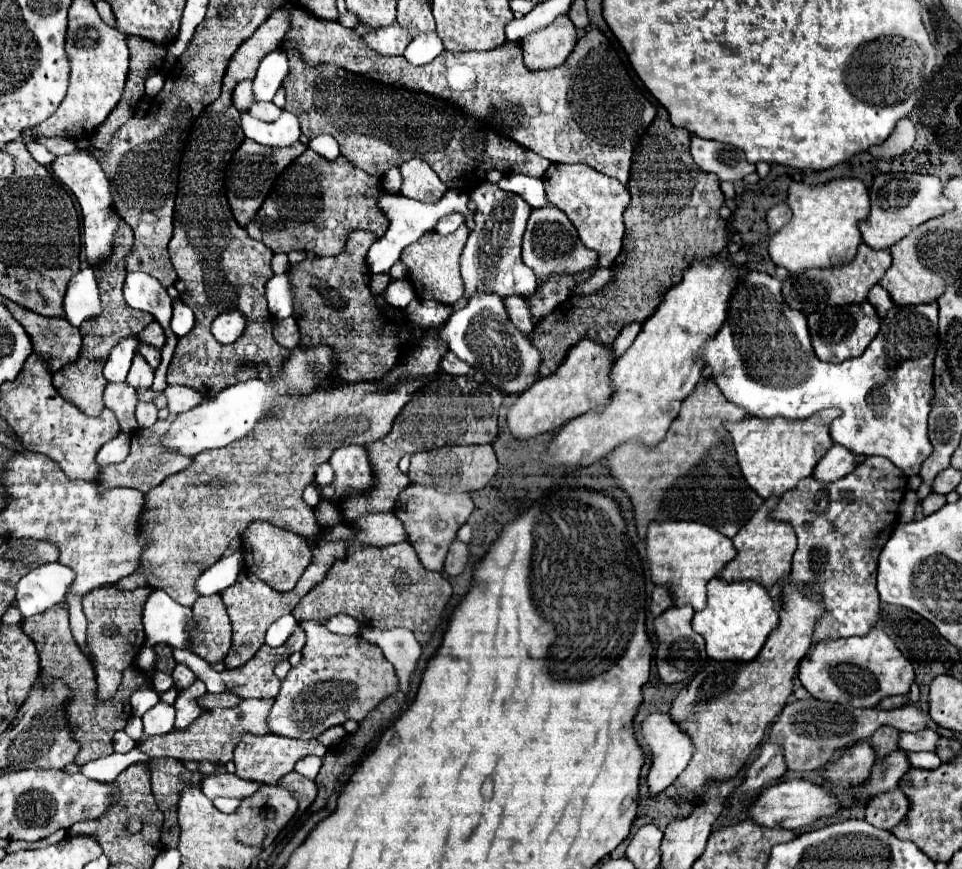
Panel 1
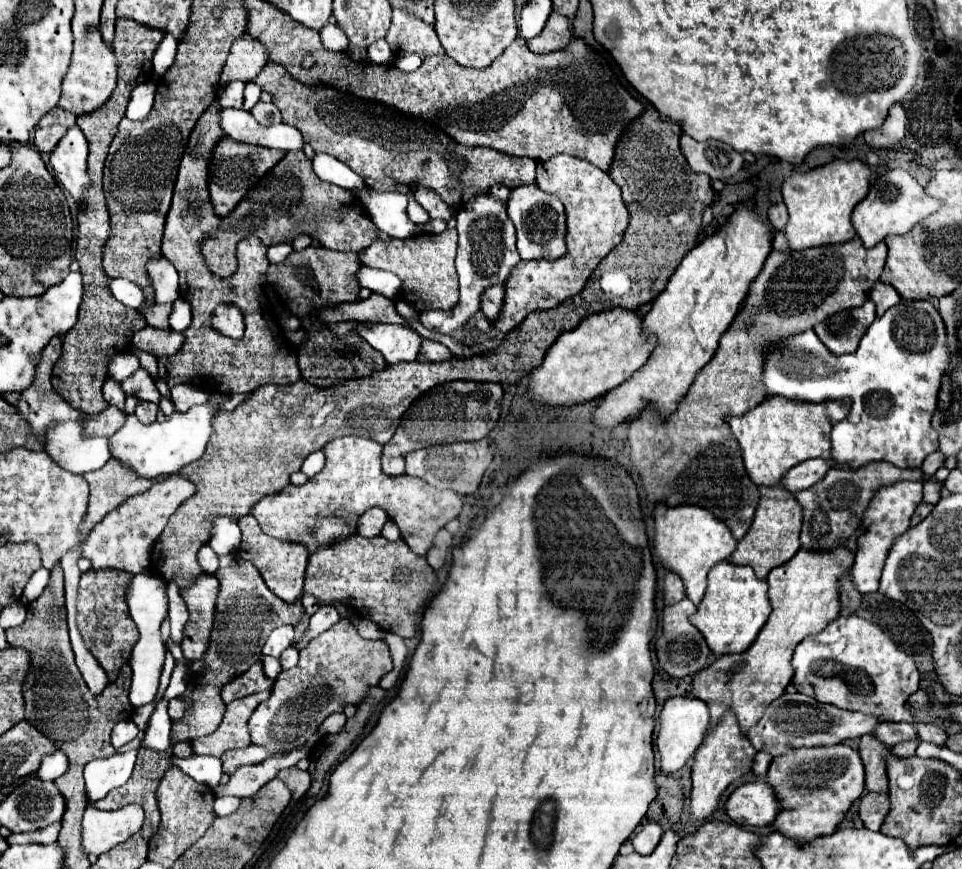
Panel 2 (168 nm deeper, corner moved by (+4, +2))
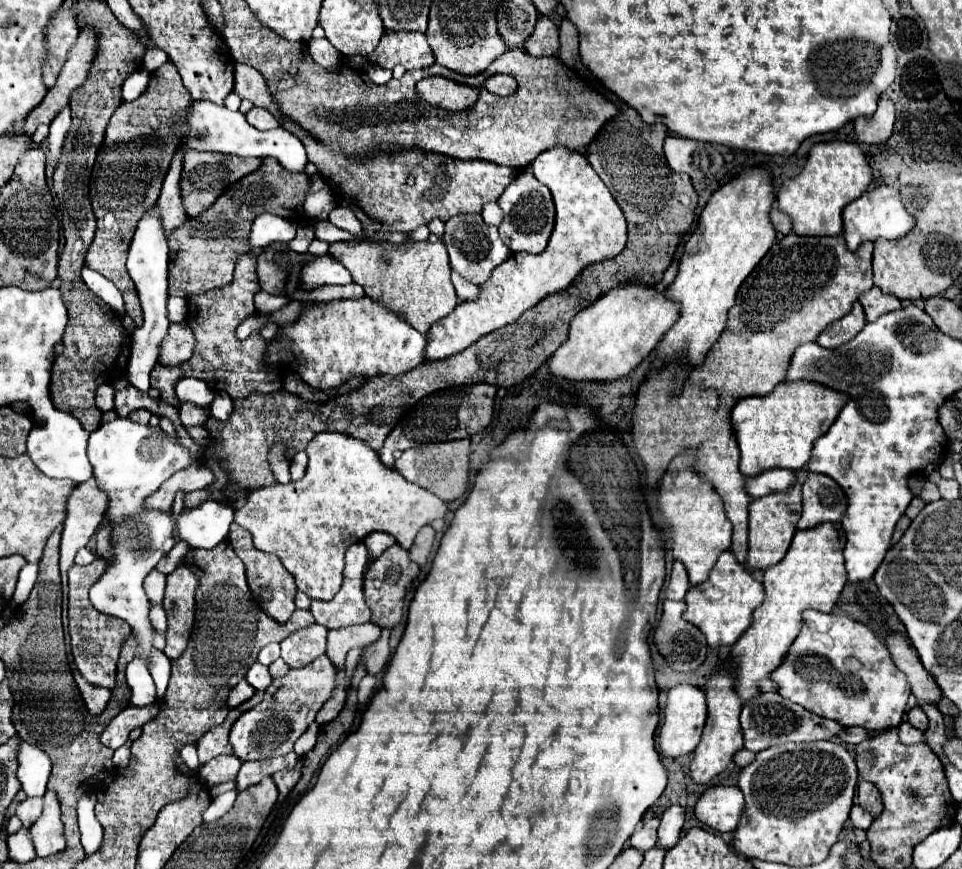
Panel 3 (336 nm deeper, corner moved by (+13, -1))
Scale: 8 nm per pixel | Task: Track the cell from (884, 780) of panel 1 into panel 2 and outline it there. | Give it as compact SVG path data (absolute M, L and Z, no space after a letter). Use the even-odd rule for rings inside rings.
M904 741L900 745L894 745L892 747L892 753L898 755L898 757L912 757L918 745L920 745L920 741Z

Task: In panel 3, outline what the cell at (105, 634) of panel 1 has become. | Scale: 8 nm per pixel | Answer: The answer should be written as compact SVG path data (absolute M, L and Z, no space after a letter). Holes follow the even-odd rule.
M95 558L89 566L75 564L69 570L69 636L71 636L73 660L79 672L95 686L113 688L119 652L121 652L123 642L131 636L131 628L125 620L119 620L115 616L107 616L95 610L87 596L89 588L103 576L105 570L107 570L107 562L103 558Z

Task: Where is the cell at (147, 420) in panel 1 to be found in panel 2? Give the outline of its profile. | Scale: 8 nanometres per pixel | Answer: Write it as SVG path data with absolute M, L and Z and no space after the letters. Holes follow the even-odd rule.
M140 401L136 405L136 417L142 421L142 423L152 423L156 421L156 413L158 413L158 405L156 403L148 403L148 401Z

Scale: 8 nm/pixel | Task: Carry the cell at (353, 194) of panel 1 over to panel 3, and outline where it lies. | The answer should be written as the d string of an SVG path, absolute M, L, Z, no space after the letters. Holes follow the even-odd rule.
M263 158L261 168L227 188L209 212L189 218L187 224L169 236L169 294L185 298L229 284L237 254L253 250L249 244L253 220L269 212L293 220L299 226L309 224L309 216L303 210L307 192L309 176L305 172L289 172L275 158Z

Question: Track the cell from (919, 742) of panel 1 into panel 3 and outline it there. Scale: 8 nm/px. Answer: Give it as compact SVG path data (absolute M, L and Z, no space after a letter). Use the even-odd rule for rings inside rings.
M845 728L841 734L839 734L839 738L843 740L843 742L847 742L847 744L861 744L861 742L865 742L865 740L869 740L871 738L871 732L867 732L865 728Z

